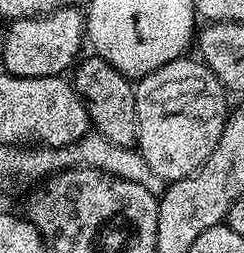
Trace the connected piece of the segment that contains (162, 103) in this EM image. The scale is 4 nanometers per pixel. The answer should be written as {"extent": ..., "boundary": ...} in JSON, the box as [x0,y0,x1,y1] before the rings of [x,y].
{"extent":[135,58,227,183],"boundary":[[[197,58],[172,60],[135,84],[138,111],[137,148],[166,183],[188,177],[213,153],[227,121],[227,92],[208,66]]]}

